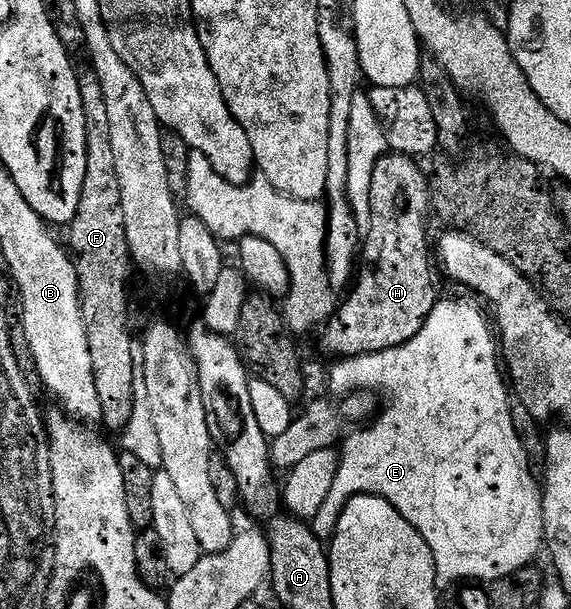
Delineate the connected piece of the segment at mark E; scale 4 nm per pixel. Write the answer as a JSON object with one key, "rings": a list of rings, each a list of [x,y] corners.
{"rings":[[[442,298],[430,311],[420,333],[417,333],[417,336],[411,338],[405,345],[382,350],[381,353],[358,355],[332,362],[335,364],[331,367],[331,387],[338,394],[335,394],[336,396],[344,397],[359,391],[374,393],[388,391],[391,394],[391,404],[378,412],[377,418],[374,420],[376,423],[372,427],[367,427],[364,431],[357,431],[361,429],[352,430],[355,432],[351,436],[348,434],[342,440],[343,451],[341,450],[339,455],[339,468],[333,481],[333,487],[329,489],[329,497],[325,501],[325,505],[321,505],[321,511],[315,515],[313,520],[315,536],[324,541],[330,540],[331,536],[335,534],[335,526],[345,505],[354,495],[376,495],[389,501],[389,505],[393,505],[393,509],[397,509],[397,513],[401,513],[401,517],[405,517],[405,521],[409,521],[409,525],[413,525],[413,529],[417,529],[417,533],[421,533],[421,537],[425,537],[425,545],[429,545],[429,549],[433,553],[435,578],[440,584],[455,583],[458,579],[467,579],[463,581],[504,579],[510,575],[518,575],[520,571],[524,571],[535,561],[534,558],[538,551],[542,550],[545,541],[543,493],[540,484],[538,482],[535,484],[535,475],[531,472],[527,451],[523,448],[523,443],[515,427],[509,405],[511,395],[501,368],[499,349],[496,349],[493,337],[495,338],[494,332],[491,333],[486,317],[473,304],[459,299],[443,300]]]}

